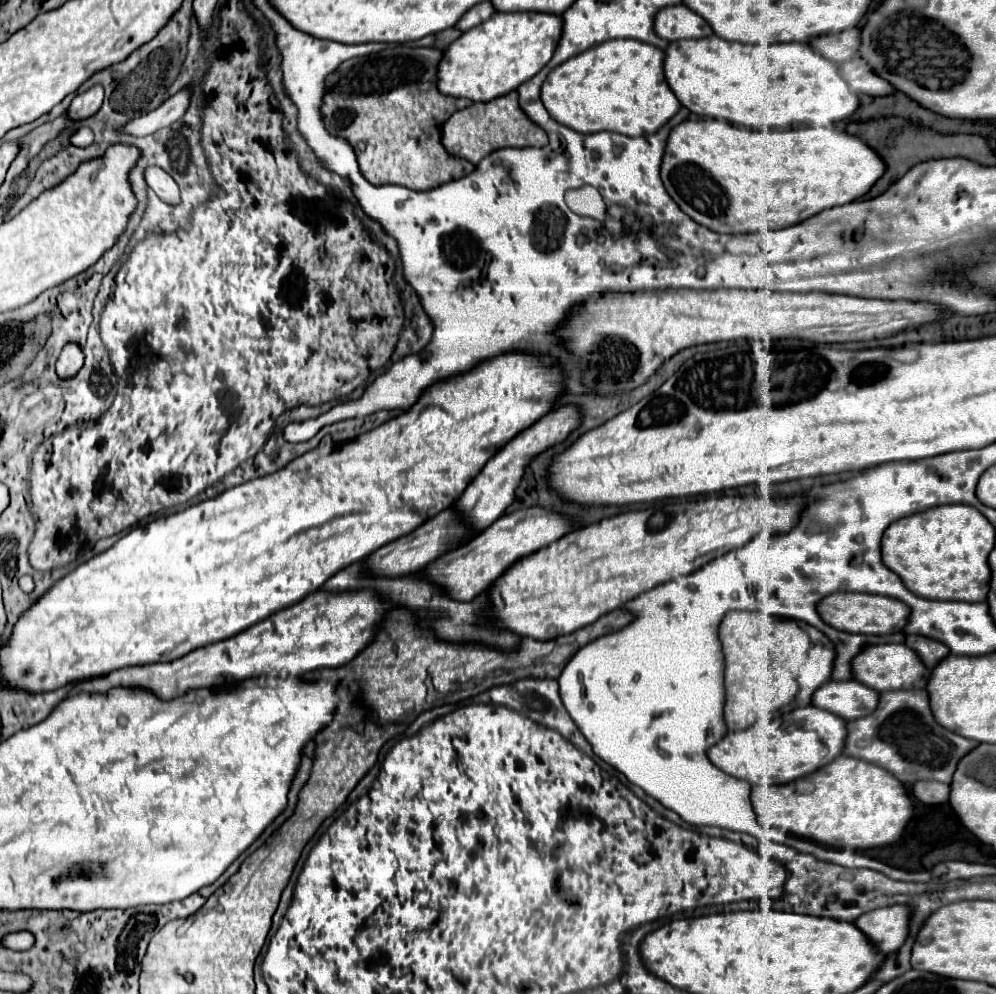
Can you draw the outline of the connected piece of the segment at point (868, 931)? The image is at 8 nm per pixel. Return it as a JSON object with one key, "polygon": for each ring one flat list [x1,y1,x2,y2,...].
{"polygon":[[891,905,863,913,855,925,879,947,881,953,895,953,909,935,911,907]]}

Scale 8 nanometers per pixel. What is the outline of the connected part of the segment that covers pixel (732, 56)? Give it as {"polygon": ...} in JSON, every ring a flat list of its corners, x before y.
{"polygon":[[717,35,675,41,667,47,665,77,681,105,695,115,725,119,753,129,777,129,797,123,837,123,859,109,859,93,849,89,847,81,839,75,839,65,819,55,807,43,743,45,719,39]]}

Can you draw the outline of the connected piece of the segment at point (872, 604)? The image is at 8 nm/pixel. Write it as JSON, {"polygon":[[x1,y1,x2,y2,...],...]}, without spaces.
{"polygon":[[833,593,819,601,817,611,821,619,847,633,861,633,861,635,887,635,903,631,903,627,909,623,909,607,893,597,883,595,867,595,867,593]]}

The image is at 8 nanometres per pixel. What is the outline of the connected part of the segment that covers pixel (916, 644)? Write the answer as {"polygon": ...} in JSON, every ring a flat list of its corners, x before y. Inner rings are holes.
{"polygon":[[907,635,905,645,911,647,923,659,923,663,927,663,927,667,931,667,931,669,949,655,947,645,943,645,943,643,935,641,935,639,923,637,923,635]]}

